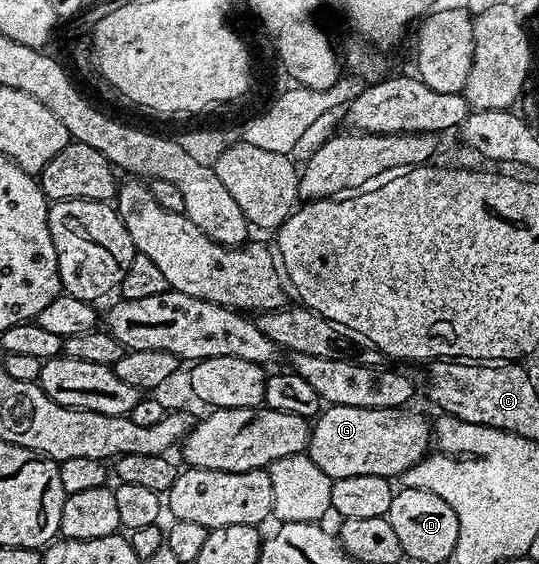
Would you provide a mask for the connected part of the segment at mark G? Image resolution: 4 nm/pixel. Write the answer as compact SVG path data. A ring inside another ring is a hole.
M328 405L314 419L305 453L313 460L316 470L332 480L345 476L398 479L413 464L427 457L433 442L432 423L409 411Z

